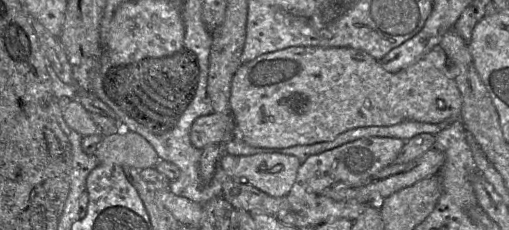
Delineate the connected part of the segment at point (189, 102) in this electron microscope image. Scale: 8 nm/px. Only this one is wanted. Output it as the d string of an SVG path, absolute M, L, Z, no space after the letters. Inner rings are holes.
M183 49L167 57L145 58L111 67L103 77L103 88L107 96L101 101L121 118L118 123L122 128L132 125L137 128L135 130L142 130L139 132L152 142L160 161L173 163L179 168L180 175L169 183L169 191L204 205L210 199L222 196L222 185L228 177L218 161L214 176L208 184L204 184L200 178L202 150L191 144L190 130L197 118L212 113L213 109L207 93L208 82L198 82L198 79L197 56Z

